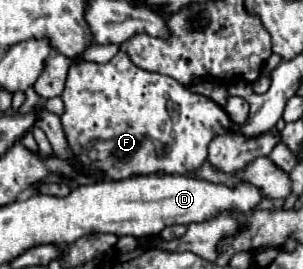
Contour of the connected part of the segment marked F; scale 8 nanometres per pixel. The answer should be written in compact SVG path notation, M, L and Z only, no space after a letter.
M124 52L106 64L72 66L62 100L68 144L82 170L96 180L156 172L190 174L206 160L210 140L232 128L232 120L216 102L190 92L170 76L140 70Z

